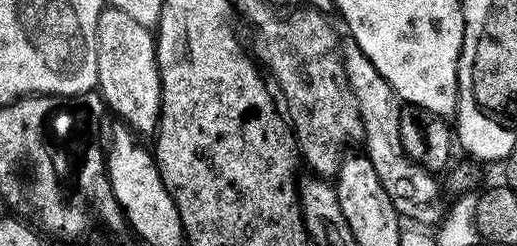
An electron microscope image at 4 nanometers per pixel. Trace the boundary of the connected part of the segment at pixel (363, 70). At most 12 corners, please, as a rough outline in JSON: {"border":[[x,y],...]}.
{"border":[[359,44],[341,59],[363,153],[402,219],[436,227],[441,190],[399,136],[402,101]]}

